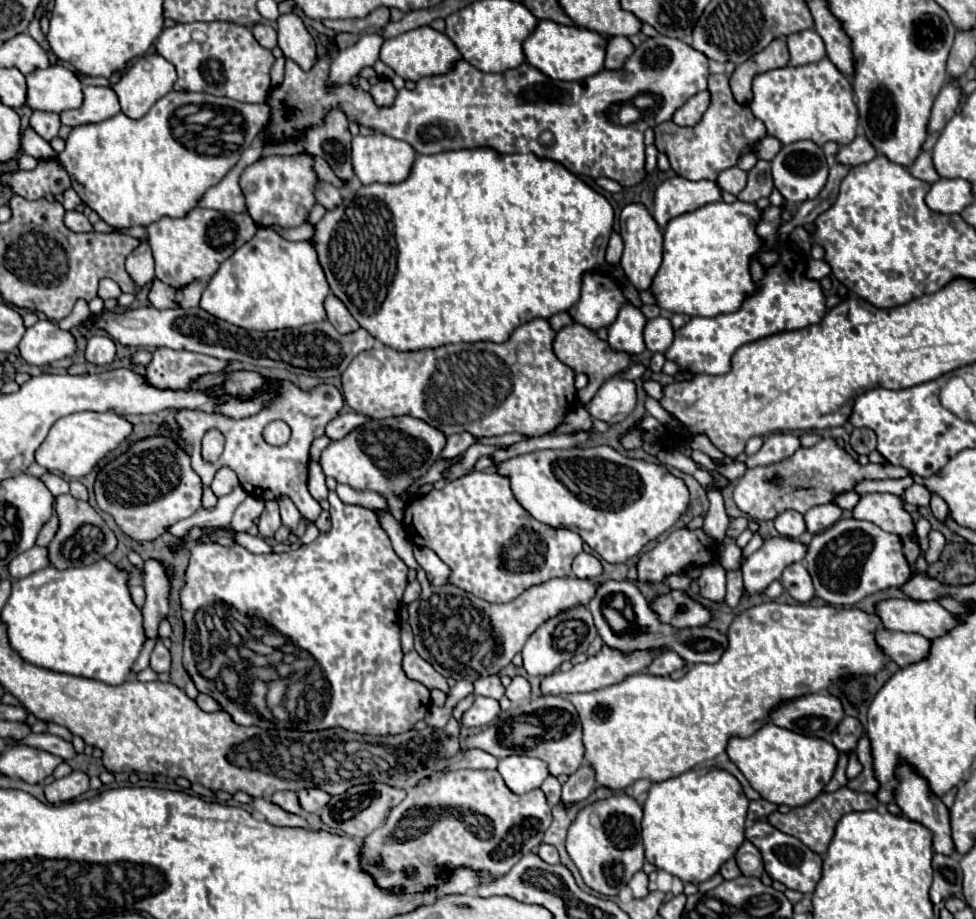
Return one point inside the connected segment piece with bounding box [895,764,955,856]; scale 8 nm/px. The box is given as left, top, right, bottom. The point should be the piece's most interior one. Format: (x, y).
(913, 795)

